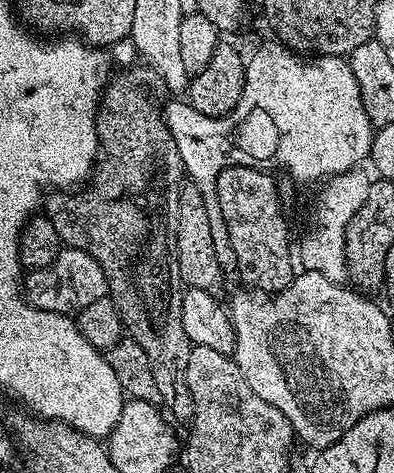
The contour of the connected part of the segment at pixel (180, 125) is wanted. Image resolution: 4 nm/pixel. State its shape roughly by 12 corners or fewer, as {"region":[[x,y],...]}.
{"region":[[282,42],[232,111],[163,106],[212,217],[234,149],[321,182],[369,158],[349,62]]}

